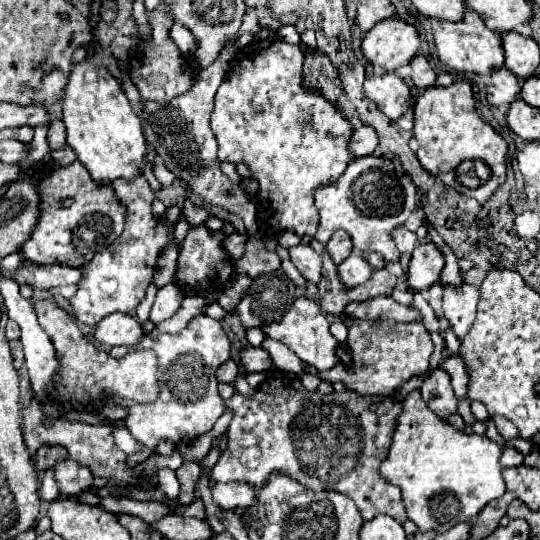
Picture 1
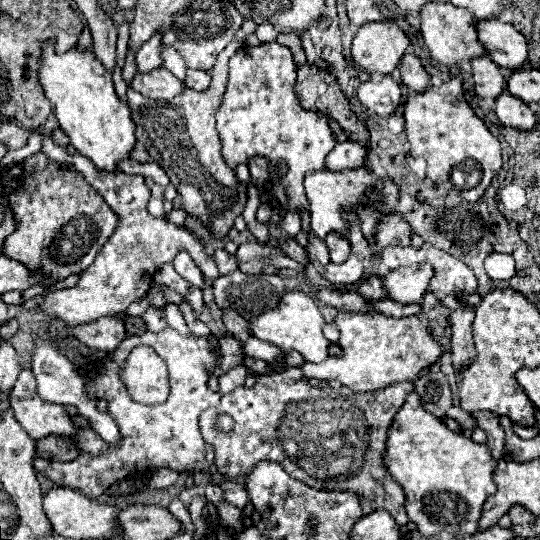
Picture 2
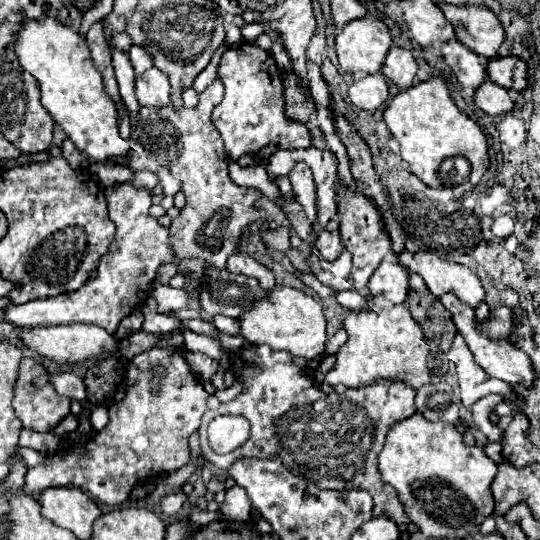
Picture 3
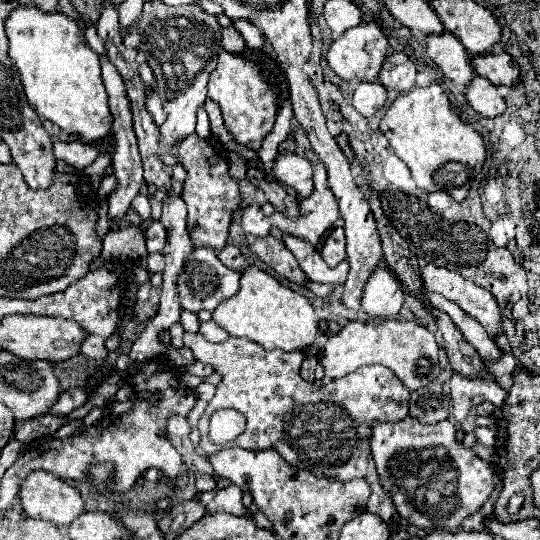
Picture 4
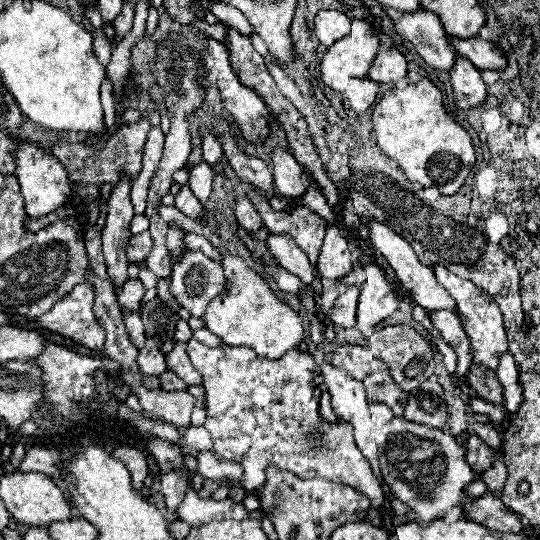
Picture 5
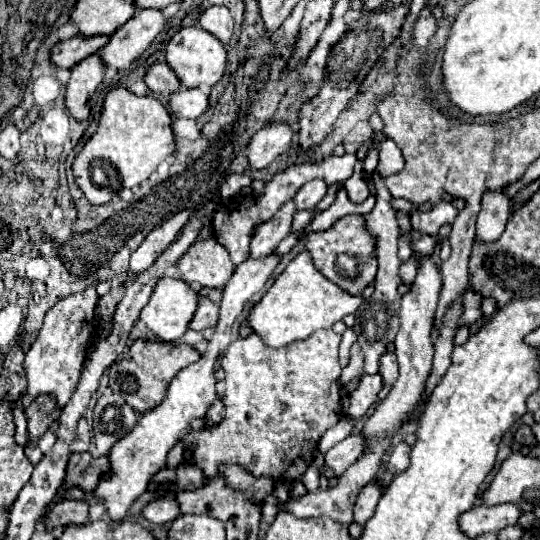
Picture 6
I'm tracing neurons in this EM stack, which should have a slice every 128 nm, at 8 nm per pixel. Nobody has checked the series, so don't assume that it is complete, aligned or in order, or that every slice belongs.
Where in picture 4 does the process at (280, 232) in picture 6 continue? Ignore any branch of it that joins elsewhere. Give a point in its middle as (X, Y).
(311, 262)

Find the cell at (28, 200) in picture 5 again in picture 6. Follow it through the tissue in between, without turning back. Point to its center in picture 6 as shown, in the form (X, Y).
(489, 225)

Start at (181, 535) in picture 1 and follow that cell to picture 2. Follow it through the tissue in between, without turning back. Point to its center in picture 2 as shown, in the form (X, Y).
(142, 526)

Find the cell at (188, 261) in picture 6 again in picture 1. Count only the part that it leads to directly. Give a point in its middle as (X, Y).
(340, 247)

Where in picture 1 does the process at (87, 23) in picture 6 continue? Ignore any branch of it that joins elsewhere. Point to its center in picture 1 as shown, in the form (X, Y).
(523, 55)

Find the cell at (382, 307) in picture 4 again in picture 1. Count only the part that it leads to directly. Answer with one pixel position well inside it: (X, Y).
(427, 264)

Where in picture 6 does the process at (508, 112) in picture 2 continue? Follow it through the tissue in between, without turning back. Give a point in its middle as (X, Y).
(86, 76)

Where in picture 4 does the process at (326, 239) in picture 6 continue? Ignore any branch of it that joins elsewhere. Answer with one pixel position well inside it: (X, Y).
(204, 282)

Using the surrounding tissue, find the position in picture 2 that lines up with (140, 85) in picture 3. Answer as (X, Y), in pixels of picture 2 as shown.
(146, 89)

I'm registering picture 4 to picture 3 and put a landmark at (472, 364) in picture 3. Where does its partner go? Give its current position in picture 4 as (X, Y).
(478, 368)

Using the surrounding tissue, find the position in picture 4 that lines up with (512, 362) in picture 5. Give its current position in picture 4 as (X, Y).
(513, 369)

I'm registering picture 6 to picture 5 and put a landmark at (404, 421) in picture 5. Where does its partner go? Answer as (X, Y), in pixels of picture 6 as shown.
(134, 428)

